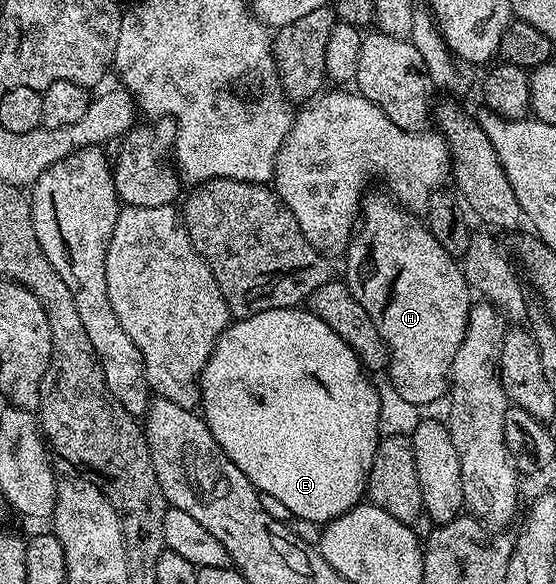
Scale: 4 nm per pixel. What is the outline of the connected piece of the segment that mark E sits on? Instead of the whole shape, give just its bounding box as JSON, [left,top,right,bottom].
[199,309,381,525]

